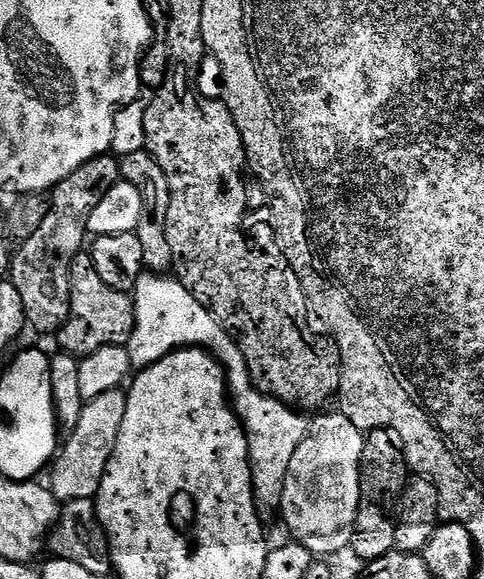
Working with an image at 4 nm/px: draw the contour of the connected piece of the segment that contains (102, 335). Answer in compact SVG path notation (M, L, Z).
M81 252L72 262L72 299L68 323L58 332L59 349L83 356L107 346L127 346L136 323L135 301L125 291L110 288L94 268L91 253Z

